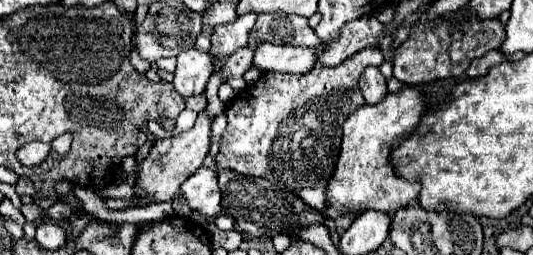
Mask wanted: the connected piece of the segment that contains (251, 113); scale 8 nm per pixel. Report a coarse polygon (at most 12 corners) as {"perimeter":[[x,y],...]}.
{"perimeter":[[363,49],[263,73],[227,107],[219,169],[325,211]]}

